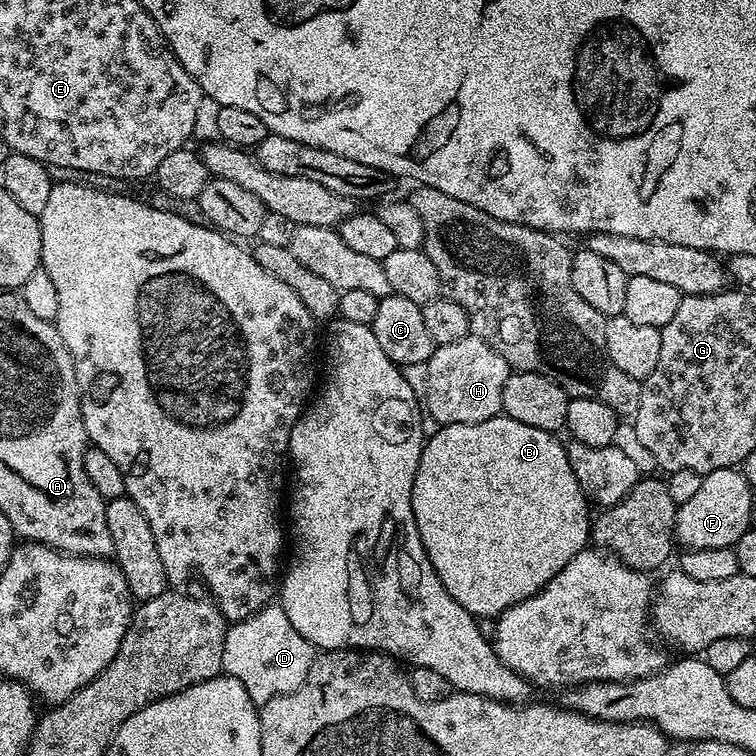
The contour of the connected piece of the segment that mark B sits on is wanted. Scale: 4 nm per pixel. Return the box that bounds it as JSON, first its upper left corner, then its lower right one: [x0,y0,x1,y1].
[412,414,590,618]

